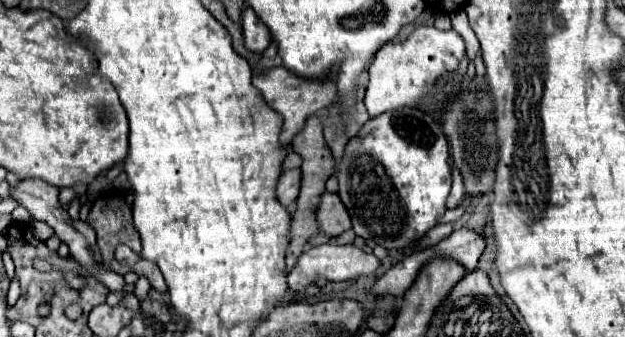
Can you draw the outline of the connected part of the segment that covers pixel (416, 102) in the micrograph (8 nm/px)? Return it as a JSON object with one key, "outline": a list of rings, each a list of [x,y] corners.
{"outline":[[[417,27],[403,41],[383,45],[369,65],[369,85],[365,93],[365,107],[371,117],[401,107],[419,107],[423,99],[433,93],[435,79],[443,73],[455,71],[465,57],[465,43],[459,33],[439,31],[435,27]]]}

